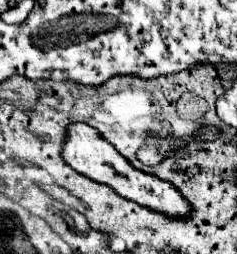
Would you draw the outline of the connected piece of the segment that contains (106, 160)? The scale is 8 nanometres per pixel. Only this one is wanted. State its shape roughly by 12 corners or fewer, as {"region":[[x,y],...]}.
{"region":[[87,124],[69,126],[63,160],[169,218],[193,210],[173,184],[133,168]]}

